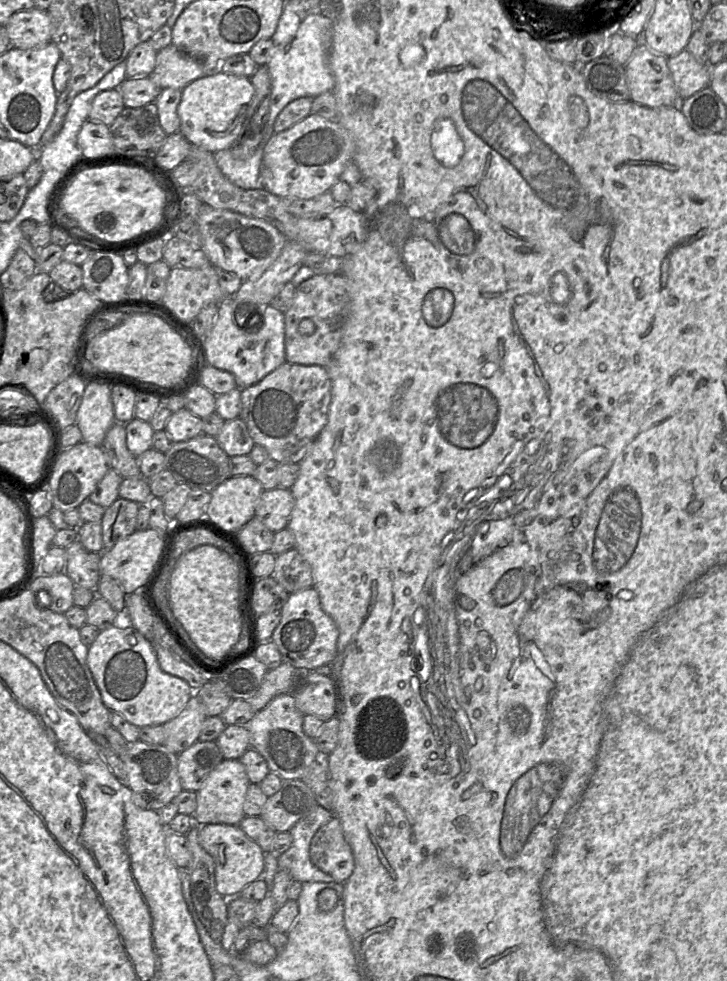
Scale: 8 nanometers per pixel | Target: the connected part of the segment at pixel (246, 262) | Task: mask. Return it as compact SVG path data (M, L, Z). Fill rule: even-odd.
M203 202L198 217L198 228L202 235L202 250L210 264L217 270L236 274L243 281L259 277L275 262L286 244L283 234L266 221L229 210L215 209Z

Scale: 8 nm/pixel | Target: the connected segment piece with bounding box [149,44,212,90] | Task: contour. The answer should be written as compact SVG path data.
M170 44L157 52L156 65L149 77L160 89L182 90L192 81L211 73L199 61Z

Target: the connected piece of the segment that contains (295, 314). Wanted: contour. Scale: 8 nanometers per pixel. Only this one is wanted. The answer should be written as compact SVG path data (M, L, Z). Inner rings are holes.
M340 272L314 275L297 286L292 304L284 313L286 362L326 367L339 348L348 306L347 283ZM304 319L310 319L315 324L312 335L302 336L299 333L299 324Z

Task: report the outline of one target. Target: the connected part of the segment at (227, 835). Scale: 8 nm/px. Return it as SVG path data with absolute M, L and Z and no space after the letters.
M202 825L200 842L214 860L216 889L223 897L238 896L248 884L262 877L265 866L264 851L238 825Z

